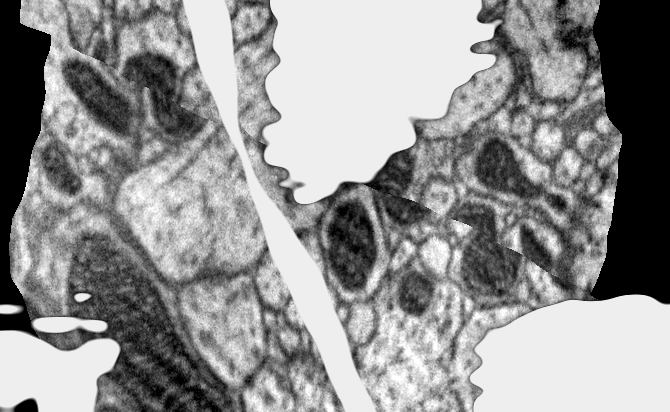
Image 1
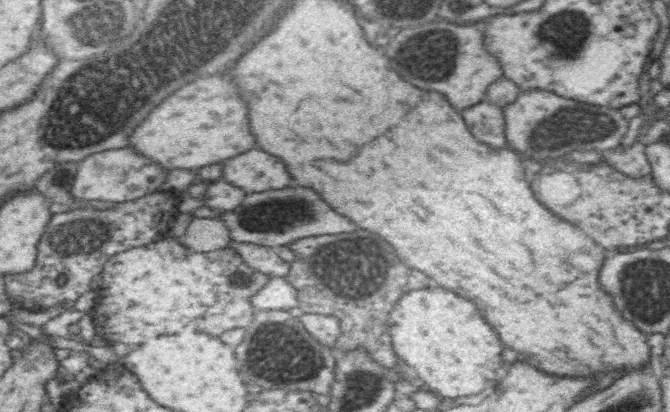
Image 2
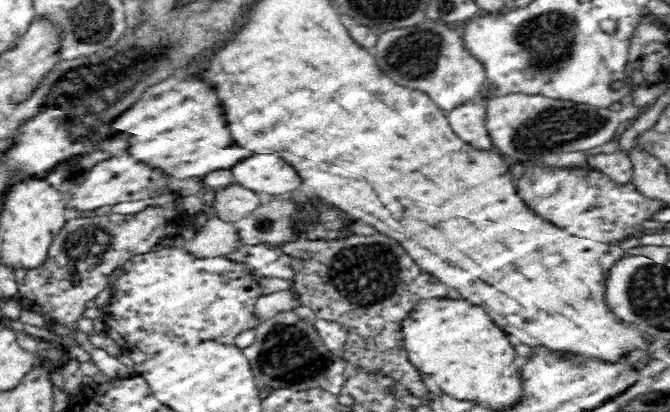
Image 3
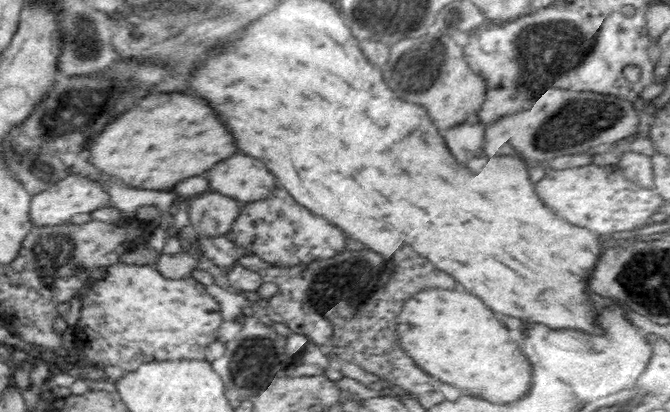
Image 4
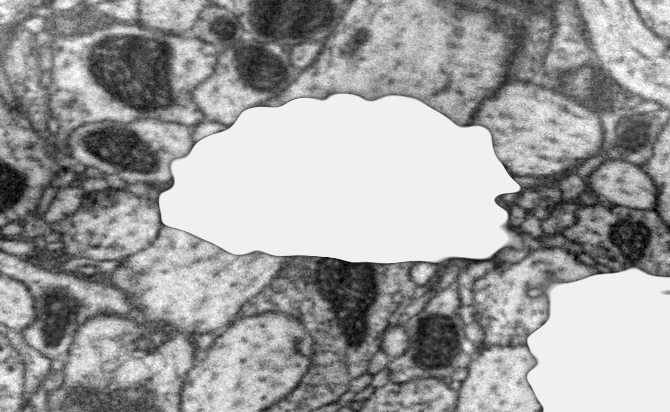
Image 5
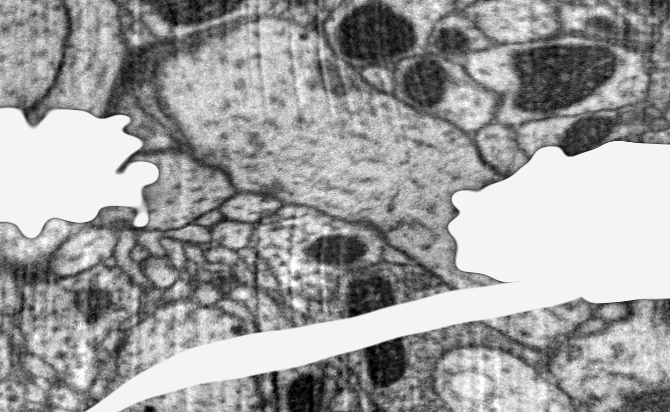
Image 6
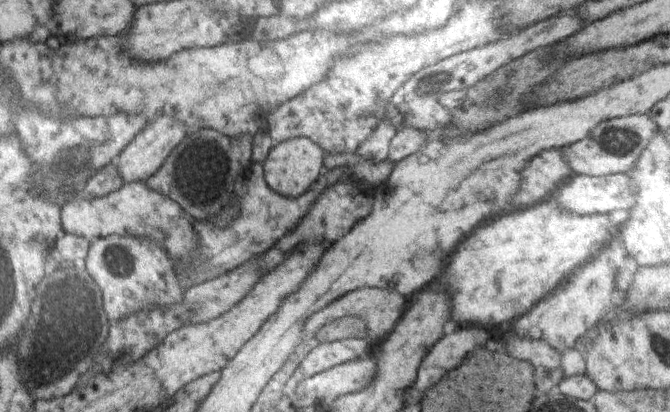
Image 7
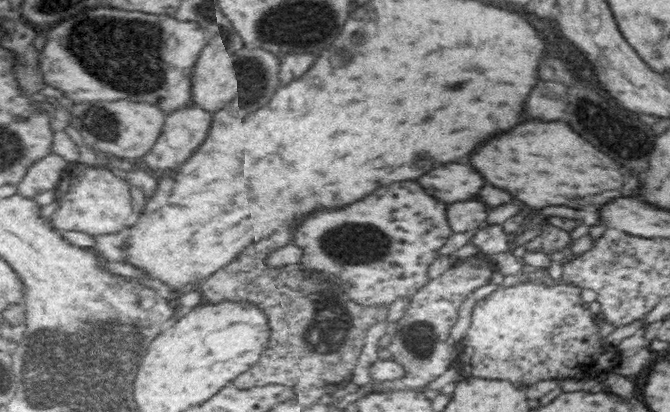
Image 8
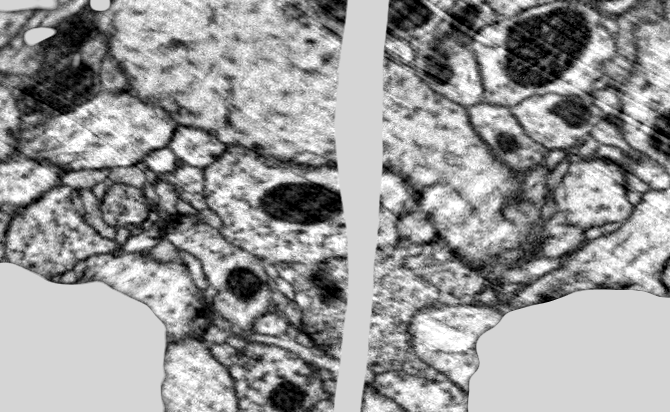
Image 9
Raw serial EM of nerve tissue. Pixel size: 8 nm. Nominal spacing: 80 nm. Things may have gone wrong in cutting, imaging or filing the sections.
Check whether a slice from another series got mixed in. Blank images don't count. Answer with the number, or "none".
7

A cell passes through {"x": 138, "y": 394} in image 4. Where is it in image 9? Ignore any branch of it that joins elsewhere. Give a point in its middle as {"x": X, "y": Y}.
{"x": 196, "y": 398}

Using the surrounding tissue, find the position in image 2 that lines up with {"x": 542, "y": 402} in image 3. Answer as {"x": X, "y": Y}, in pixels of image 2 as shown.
{"x": 528, "y": 399}

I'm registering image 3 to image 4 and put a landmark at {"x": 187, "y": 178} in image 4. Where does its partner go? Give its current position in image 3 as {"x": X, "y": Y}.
{"x": 206, "y": 173}

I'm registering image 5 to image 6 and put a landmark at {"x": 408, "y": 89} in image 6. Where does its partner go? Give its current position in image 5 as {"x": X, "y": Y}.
{"x": 280, "y": 74}

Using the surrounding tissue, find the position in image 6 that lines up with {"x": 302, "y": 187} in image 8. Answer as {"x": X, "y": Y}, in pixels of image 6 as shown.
{"x": 385, "y": 195}

